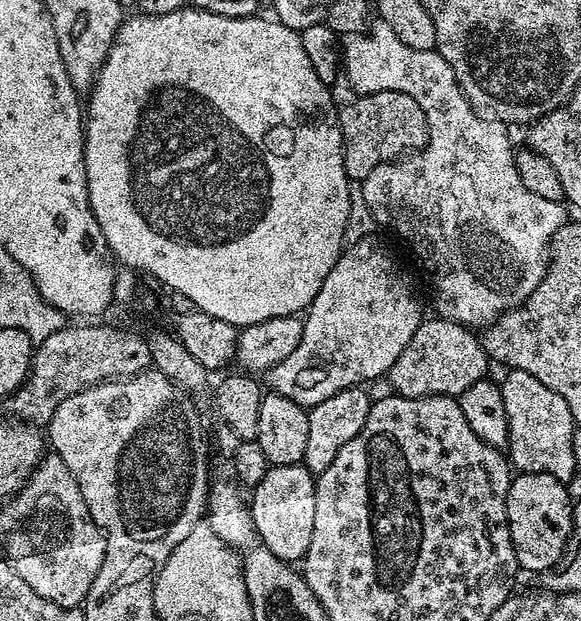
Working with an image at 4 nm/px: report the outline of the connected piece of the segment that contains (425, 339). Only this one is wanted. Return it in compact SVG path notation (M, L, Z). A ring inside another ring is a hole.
M424 319L413 331L409 347L397 355L389 374L394 392L401 397L453 397L458 399L473 383L488 376L489 358L483 342L466 325L442 319Z

